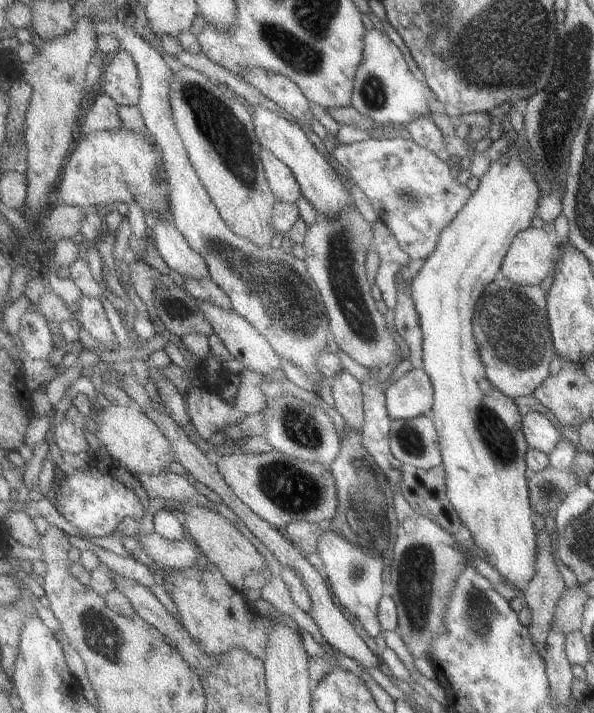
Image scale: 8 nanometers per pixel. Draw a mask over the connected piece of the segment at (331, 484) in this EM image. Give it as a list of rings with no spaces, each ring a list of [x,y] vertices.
[[[278,449],[261,454],[242,451],[214,458],[237,496],[281,531],[302,521],[326,525],[339,514],[339,486],[335,473],[326,464],[308,462]]]

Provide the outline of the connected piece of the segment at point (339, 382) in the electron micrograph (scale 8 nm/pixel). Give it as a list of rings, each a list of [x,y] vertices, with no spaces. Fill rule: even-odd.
[[[344,370],[332,379],[332,390],[336,408],[347,424],[358,432],[364,432],[366,396],[362,382],[350,371]]]

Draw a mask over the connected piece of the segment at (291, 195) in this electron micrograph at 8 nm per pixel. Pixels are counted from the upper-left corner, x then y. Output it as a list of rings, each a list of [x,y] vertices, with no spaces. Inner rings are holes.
[[[266,149],[263,150],[263,163],[277,200],[292,204],[299,203],[304,197],[304,191],[294,170],[280,160],[275,152]]]

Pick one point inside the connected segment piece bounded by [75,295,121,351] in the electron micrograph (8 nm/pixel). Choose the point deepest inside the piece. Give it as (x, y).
(91, 313)

